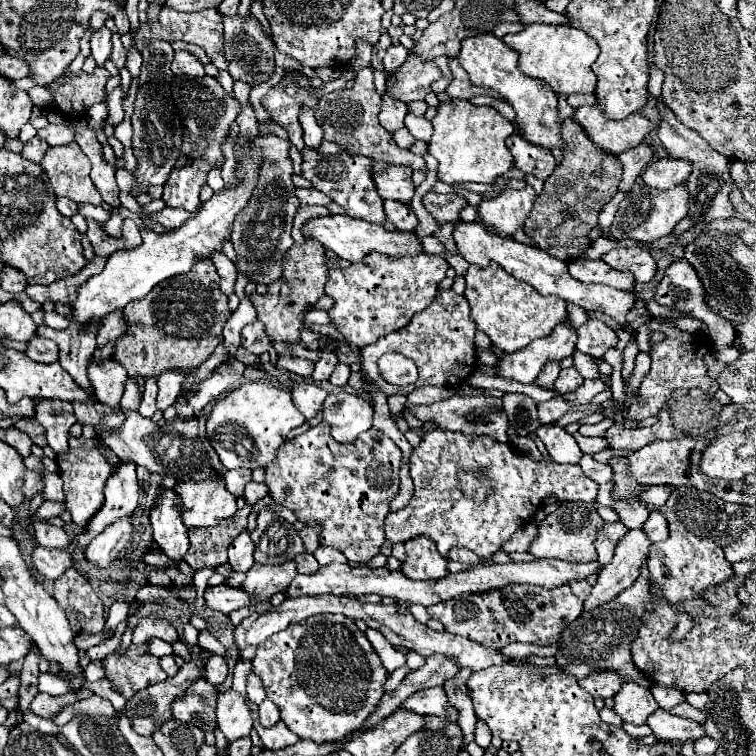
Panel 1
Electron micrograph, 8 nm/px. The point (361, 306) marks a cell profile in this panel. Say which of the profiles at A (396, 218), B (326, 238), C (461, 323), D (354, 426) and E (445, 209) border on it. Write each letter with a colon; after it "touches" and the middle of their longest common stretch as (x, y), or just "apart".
A: apart
B: touches (388, 255)
C: touches (421, 311)
D: apart
E: apart

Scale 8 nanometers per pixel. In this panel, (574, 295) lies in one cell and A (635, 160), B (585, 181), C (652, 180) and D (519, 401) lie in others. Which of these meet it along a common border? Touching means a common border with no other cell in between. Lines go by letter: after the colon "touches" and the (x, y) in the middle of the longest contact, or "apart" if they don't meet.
A: apart
B: touches (551, 254)
C: apart
D: apart

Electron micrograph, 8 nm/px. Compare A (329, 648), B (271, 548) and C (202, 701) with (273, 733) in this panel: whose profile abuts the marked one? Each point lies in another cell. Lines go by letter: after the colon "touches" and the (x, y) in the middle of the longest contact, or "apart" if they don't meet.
A: touches (290, 729)
B: apart
C: apart

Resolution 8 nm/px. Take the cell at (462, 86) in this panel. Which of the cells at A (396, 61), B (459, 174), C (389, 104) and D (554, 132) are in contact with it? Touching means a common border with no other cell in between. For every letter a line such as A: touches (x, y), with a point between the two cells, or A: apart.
A: apart
B: touches (460, 98)
C: apart
D: touches (471, 82)

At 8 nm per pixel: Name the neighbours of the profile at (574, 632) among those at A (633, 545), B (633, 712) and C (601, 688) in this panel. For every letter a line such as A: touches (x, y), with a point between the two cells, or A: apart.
A: touches (612, 599)
B: touches (636, 682)
C: touches (604, 668)

